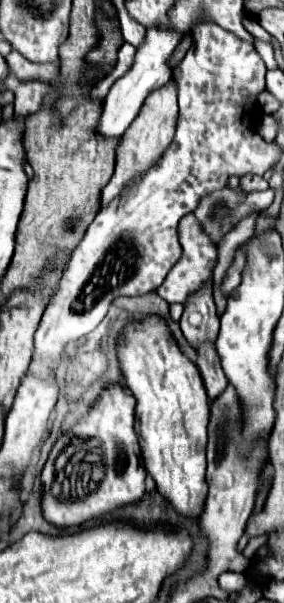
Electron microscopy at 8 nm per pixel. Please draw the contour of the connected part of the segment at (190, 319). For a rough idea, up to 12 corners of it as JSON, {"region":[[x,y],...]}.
{"region":[[212,282],[184,304],[180,328],[198,346],[216,340]]}

